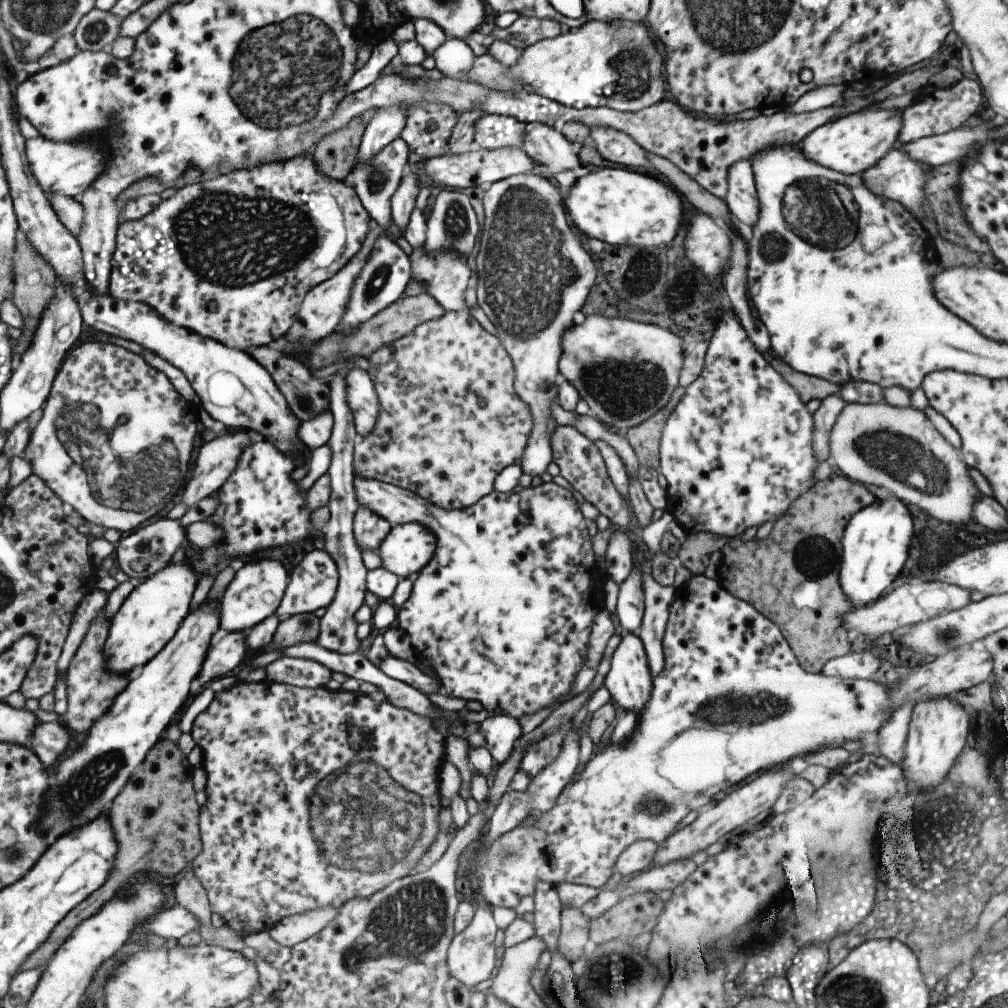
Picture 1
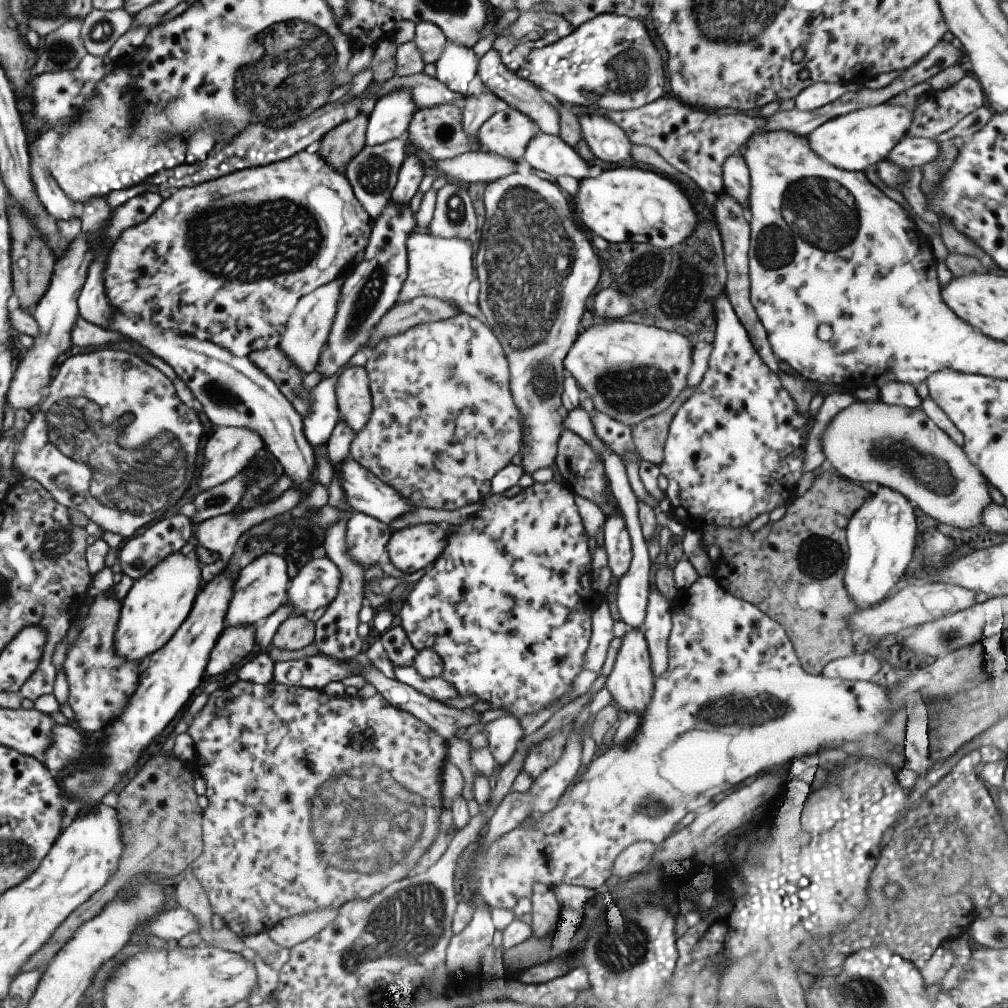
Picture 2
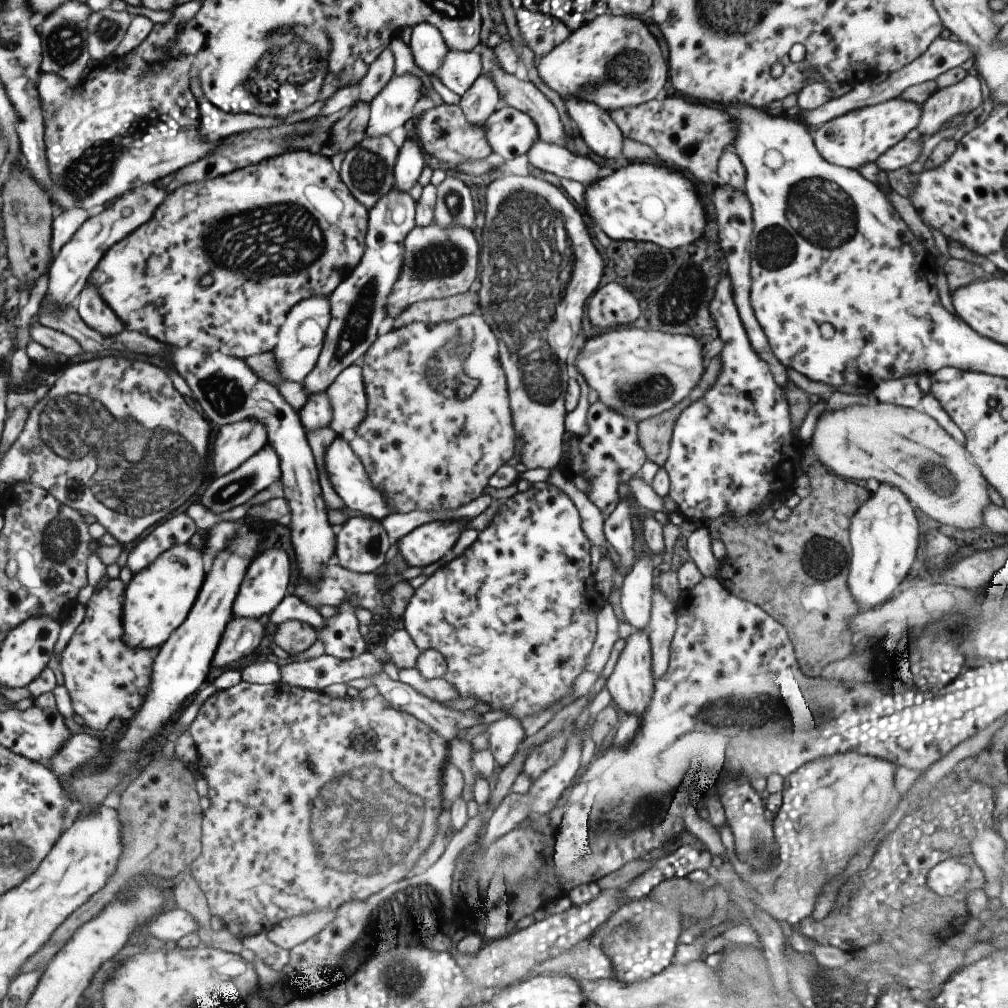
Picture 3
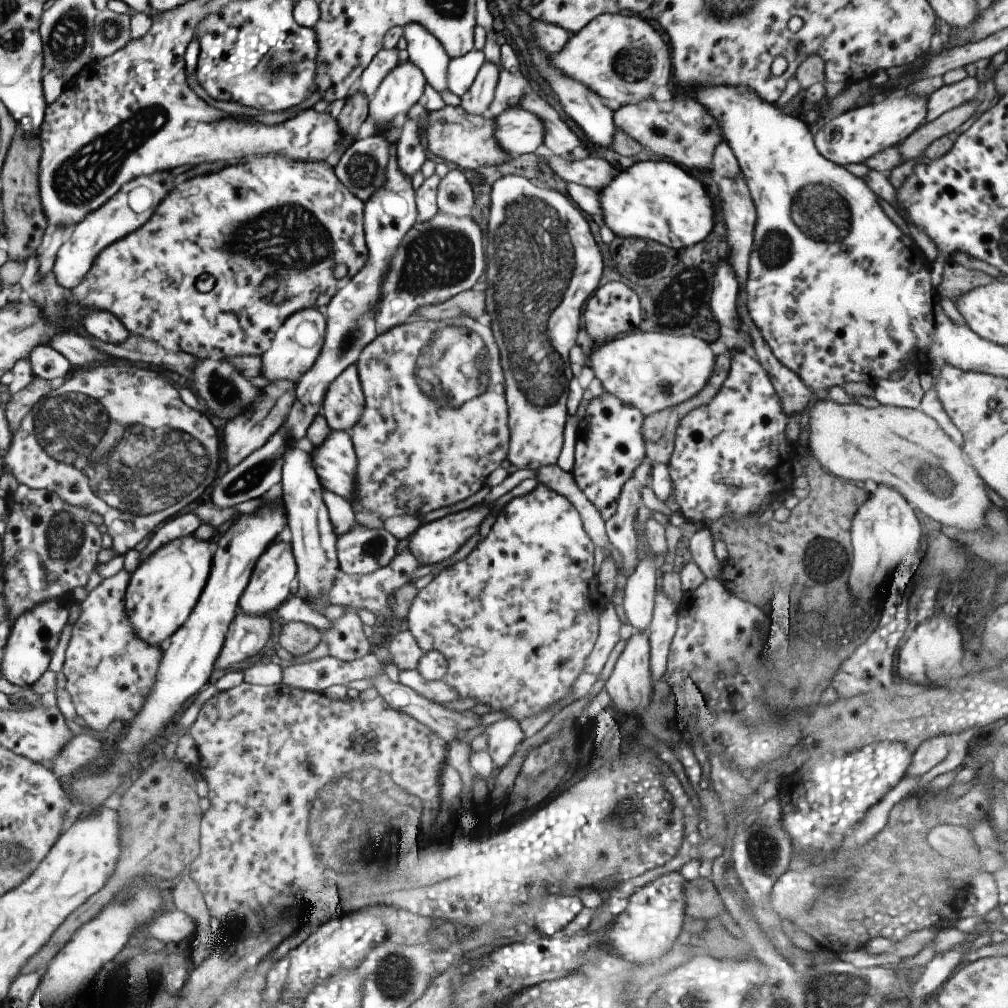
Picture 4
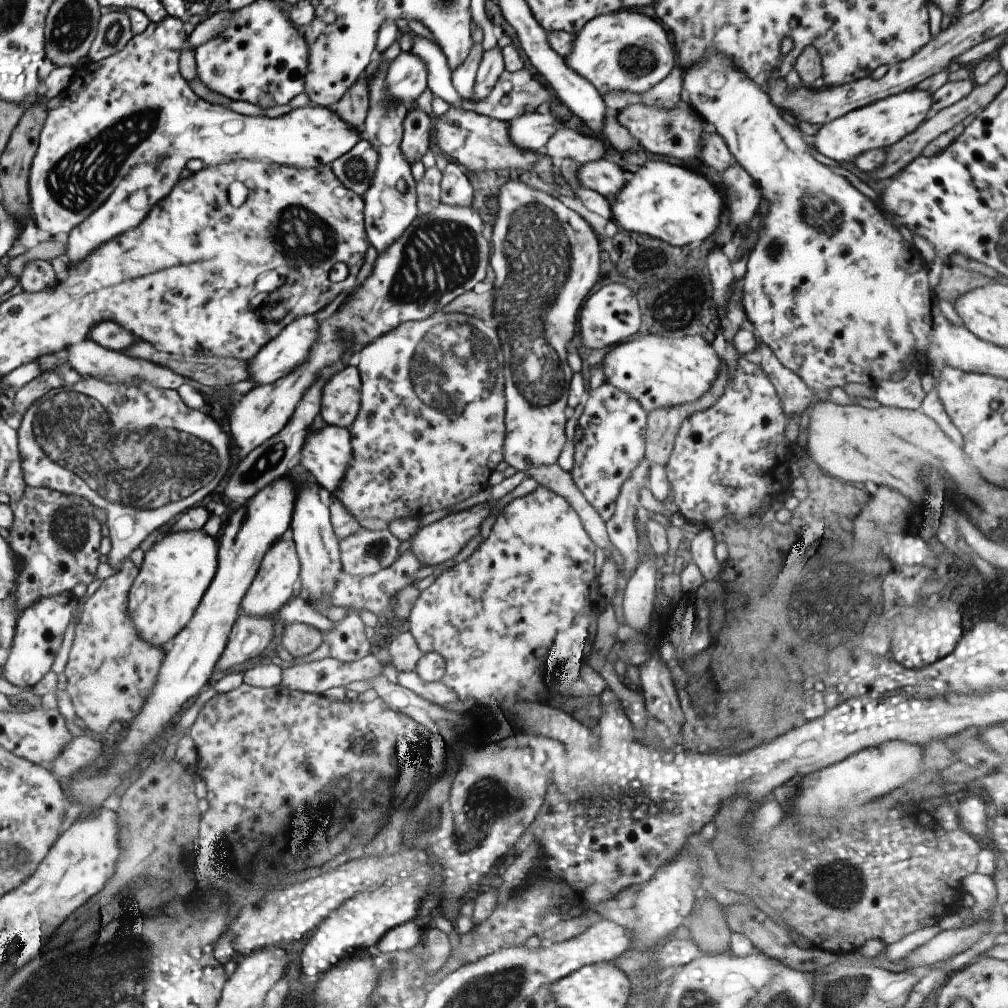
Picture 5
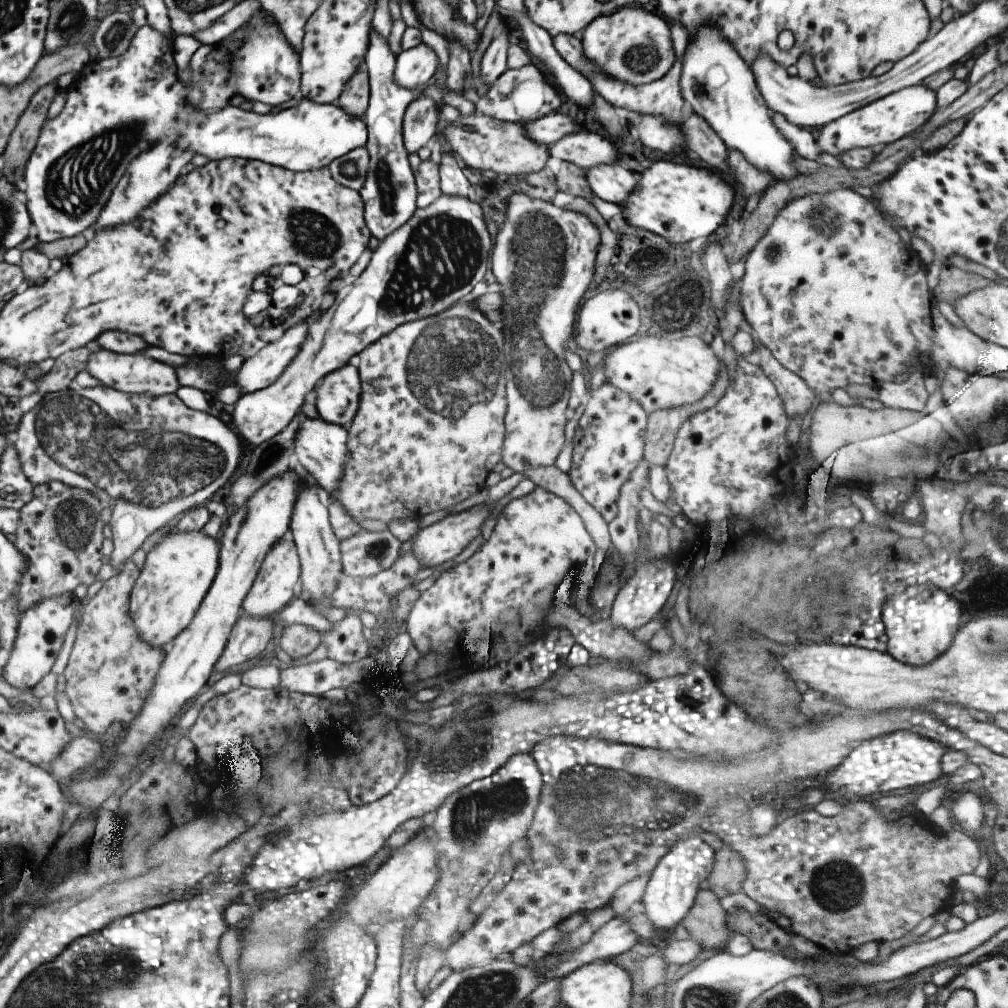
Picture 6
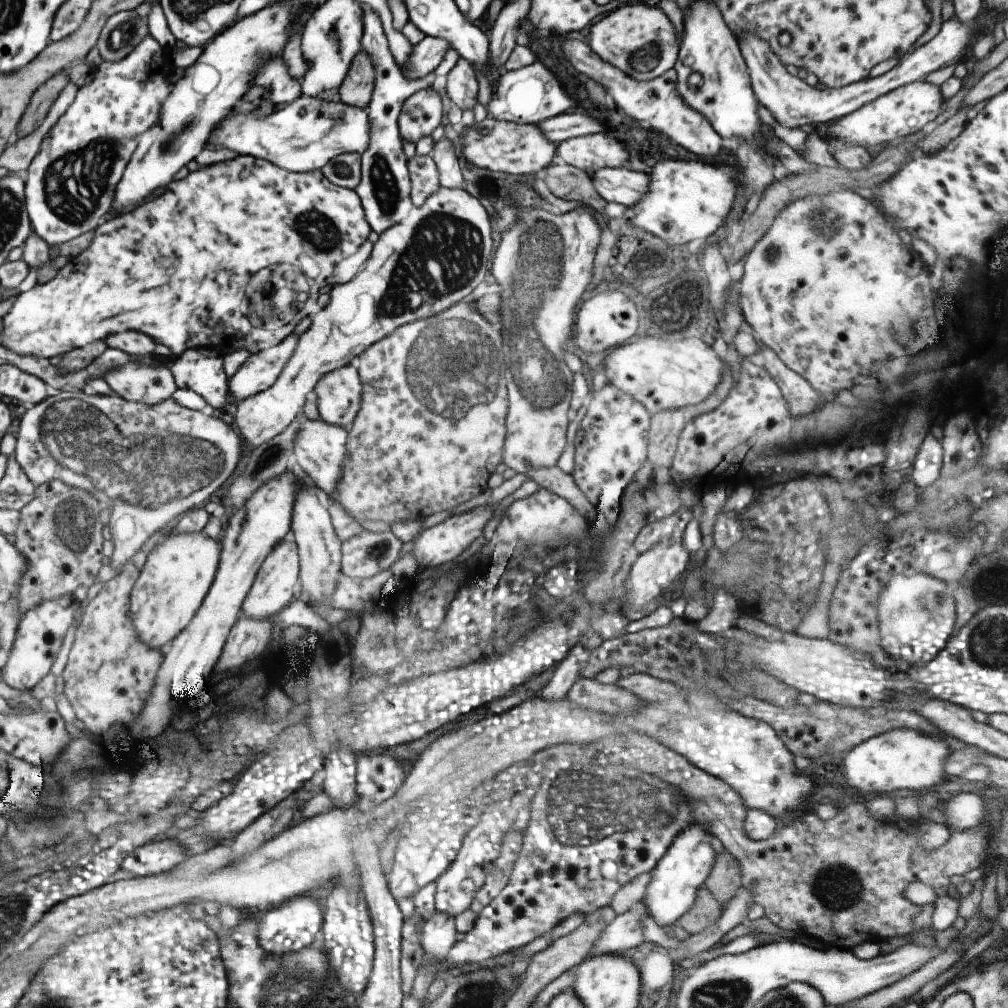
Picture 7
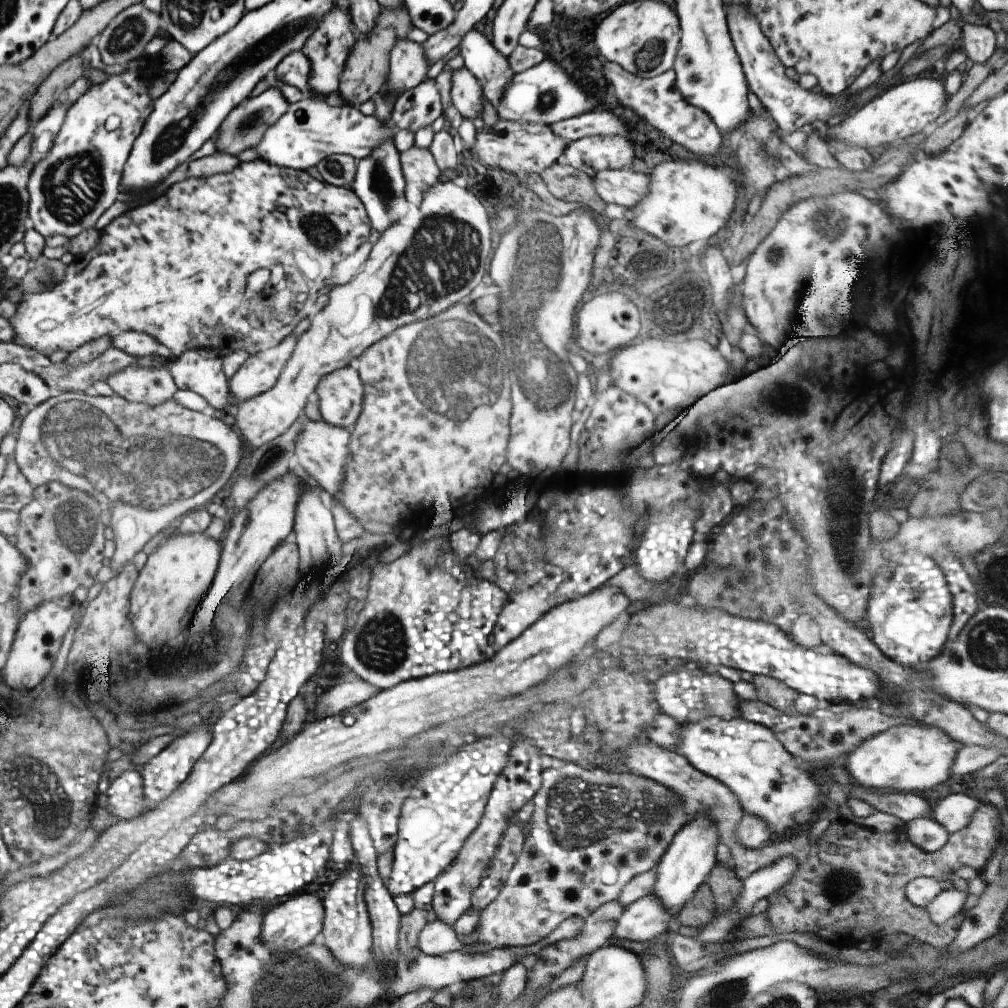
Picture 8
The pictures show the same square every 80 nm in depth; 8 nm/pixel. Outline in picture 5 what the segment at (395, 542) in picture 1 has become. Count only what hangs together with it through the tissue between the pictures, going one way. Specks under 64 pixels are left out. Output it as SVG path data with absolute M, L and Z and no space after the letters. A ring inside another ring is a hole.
M491 502L478 503L474 507L447 514L443 518L429 523L417 529L411 537L410 551L415 555L415 558L420 562L420 566L437 566L449 558L453 558L455 554L465 546L468 540L479 534L479 524L483 519L492 512Z

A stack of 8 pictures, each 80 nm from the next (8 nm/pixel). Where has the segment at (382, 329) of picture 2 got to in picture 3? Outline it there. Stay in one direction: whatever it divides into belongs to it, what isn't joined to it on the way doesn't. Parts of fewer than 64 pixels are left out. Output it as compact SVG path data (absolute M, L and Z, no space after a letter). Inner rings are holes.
M465 291L444 299L427 299L410 304L393 319L393 328L412 322L437 324L447 322L475 312L478 306L478 293Z

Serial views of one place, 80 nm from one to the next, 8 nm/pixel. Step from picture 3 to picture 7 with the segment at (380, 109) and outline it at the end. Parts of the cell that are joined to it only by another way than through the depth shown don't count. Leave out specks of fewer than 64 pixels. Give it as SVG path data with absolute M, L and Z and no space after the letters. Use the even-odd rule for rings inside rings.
M425 35L422 40L412 46L407 64L401 74L407 79L425 76L428 72L436 71L436 66L449 50L449 43L444 38Z

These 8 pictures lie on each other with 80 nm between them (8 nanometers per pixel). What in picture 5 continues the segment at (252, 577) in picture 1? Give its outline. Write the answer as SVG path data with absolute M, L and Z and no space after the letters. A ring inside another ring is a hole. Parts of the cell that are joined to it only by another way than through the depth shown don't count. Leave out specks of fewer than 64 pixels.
M279 538L263 555L259 568L241 599L239 611L249 616L274 618L281 606L297 594L299 569L294 542L292 539Z

